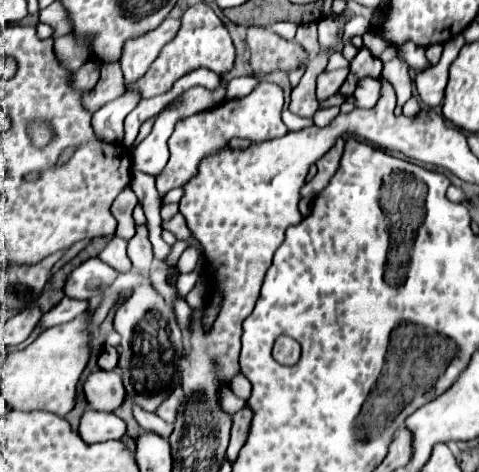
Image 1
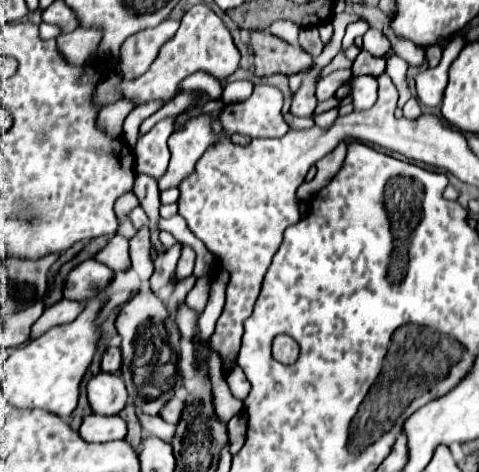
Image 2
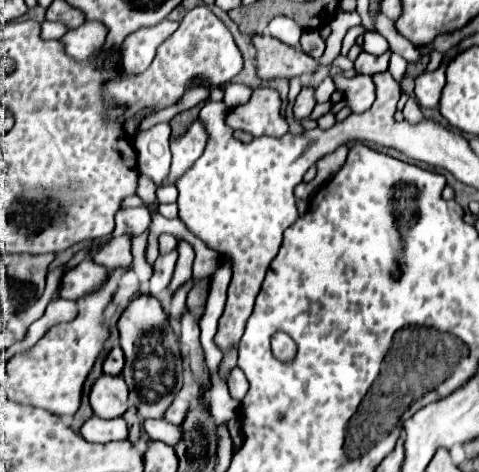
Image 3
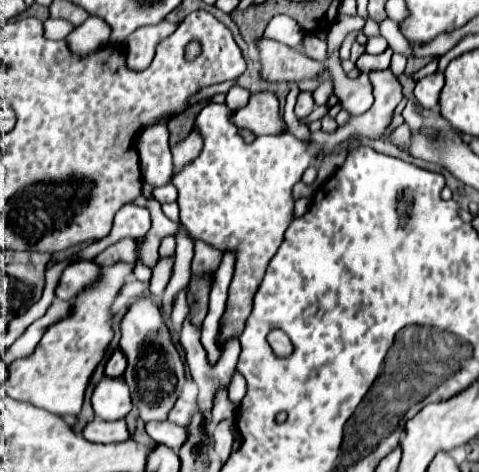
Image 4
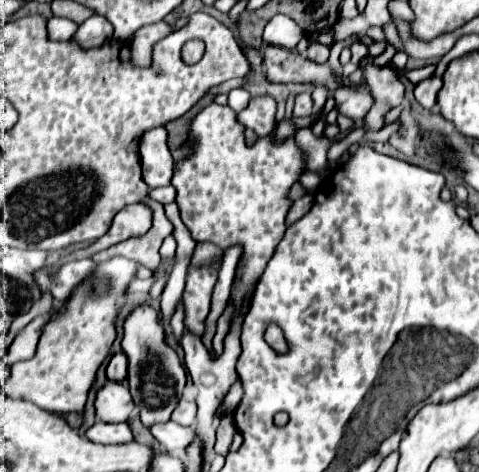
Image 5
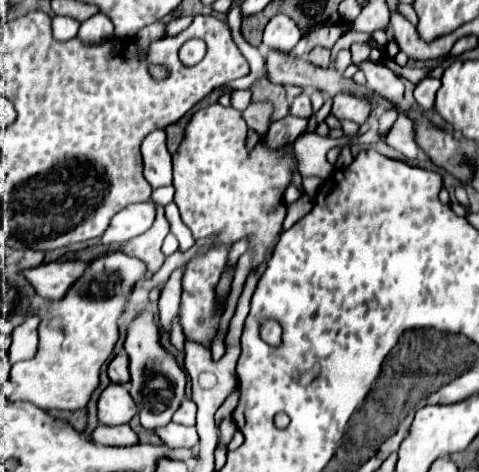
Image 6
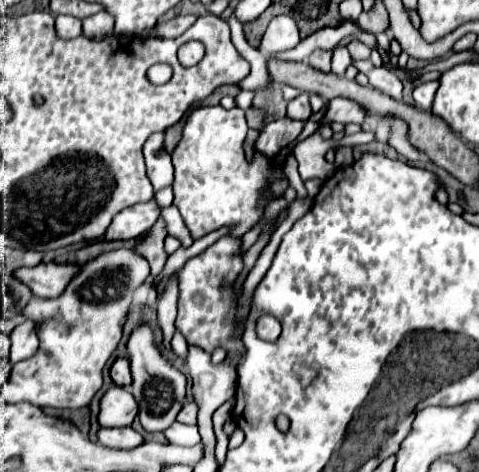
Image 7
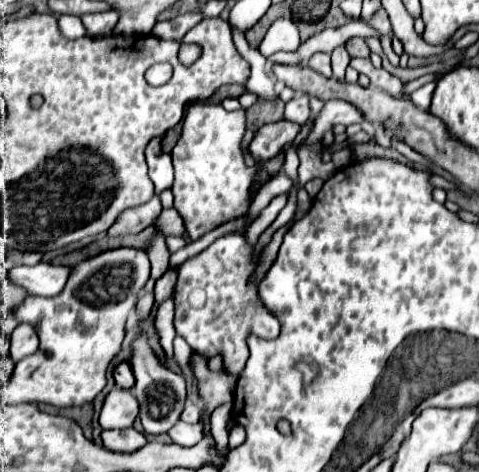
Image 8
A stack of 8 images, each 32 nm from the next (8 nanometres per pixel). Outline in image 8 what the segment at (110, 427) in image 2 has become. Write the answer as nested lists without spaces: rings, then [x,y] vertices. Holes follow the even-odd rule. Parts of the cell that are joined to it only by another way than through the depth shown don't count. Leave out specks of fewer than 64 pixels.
[[[134,428],[102,430],[100,438],[102,438],[102,444],[114,452],[132,452],[134,448],[142,448],[146,444],[144,434],[136,432]]]

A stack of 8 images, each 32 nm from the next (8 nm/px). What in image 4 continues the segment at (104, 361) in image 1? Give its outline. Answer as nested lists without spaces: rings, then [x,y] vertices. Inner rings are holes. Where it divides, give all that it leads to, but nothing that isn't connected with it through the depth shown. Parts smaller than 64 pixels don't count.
[[[114,350],[114,352],[112,352],[112,356],[108,358],[106,366],[104,366],[106,376],[120,378],[120,376],[124,374],[124,368],[126,368],[126,356],[122,354],[122,350]]]

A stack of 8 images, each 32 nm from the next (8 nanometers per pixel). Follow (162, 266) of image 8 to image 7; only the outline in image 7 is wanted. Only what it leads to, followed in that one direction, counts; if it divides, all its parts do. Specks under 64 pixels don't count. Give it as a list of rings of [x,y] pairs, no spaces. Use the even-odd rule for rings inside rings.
[[[160,215],[156,221],[156,224],[146,232],[146,238],[142,236],[140,242],[136,242],[130,250],[138,252],[140,256],[144,256],[148,262],[150,262],[150,274],[156,276],[164,262],[166,262],[166,252],[164,252],[164,236],[166,236],[166,226],[164,226],[164,220]]]

